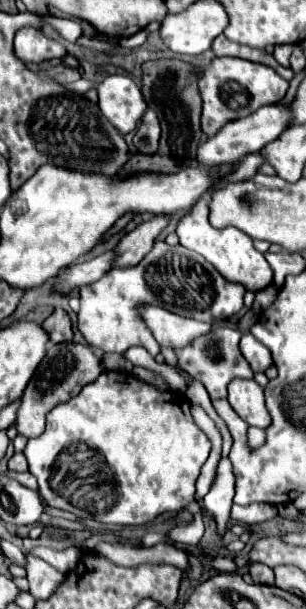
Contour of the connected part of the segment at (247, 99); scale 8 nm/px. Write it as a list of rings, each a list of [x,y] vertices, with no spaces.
[[[215,57],[201,77],[201,97],[203,97],[203,131],[213,137],[225,123],[241,119],[257,111],[261,105],[273,105],[285,97],[289,83],[279,77],[271,67],[253,63],[239,57]]]

